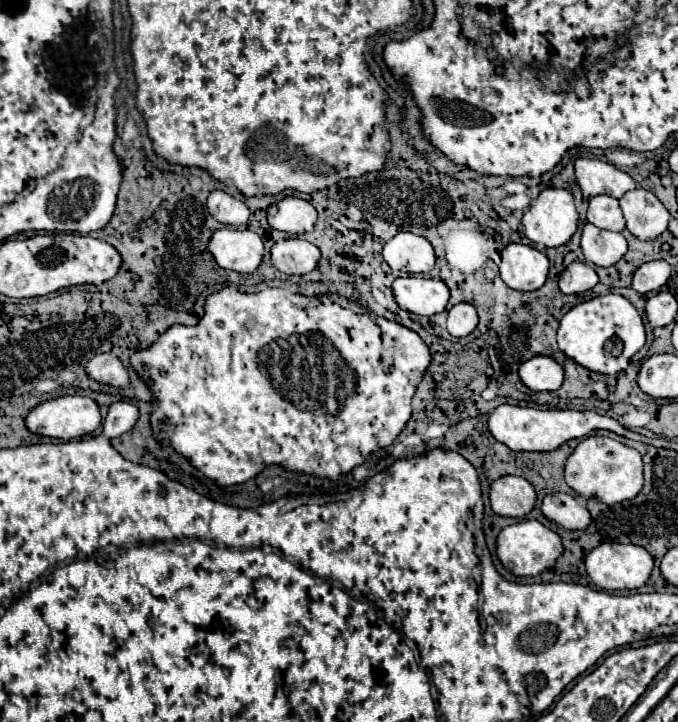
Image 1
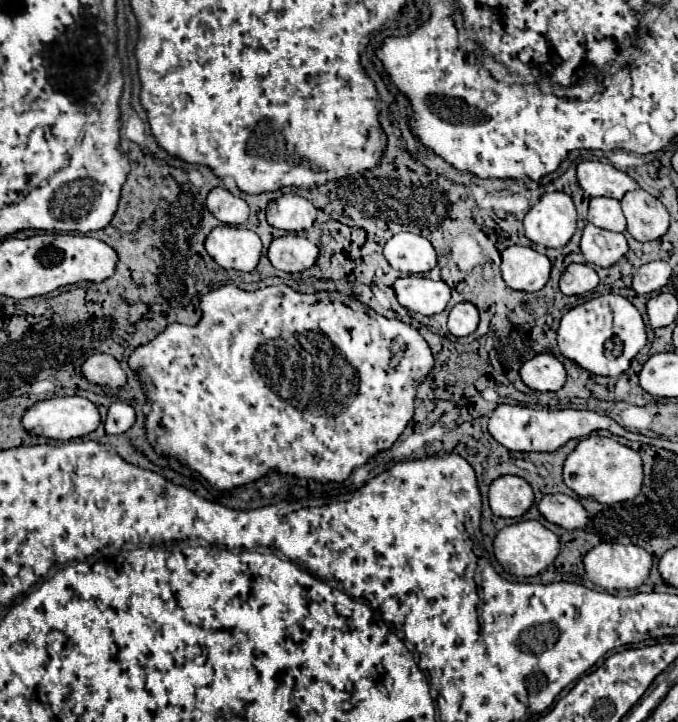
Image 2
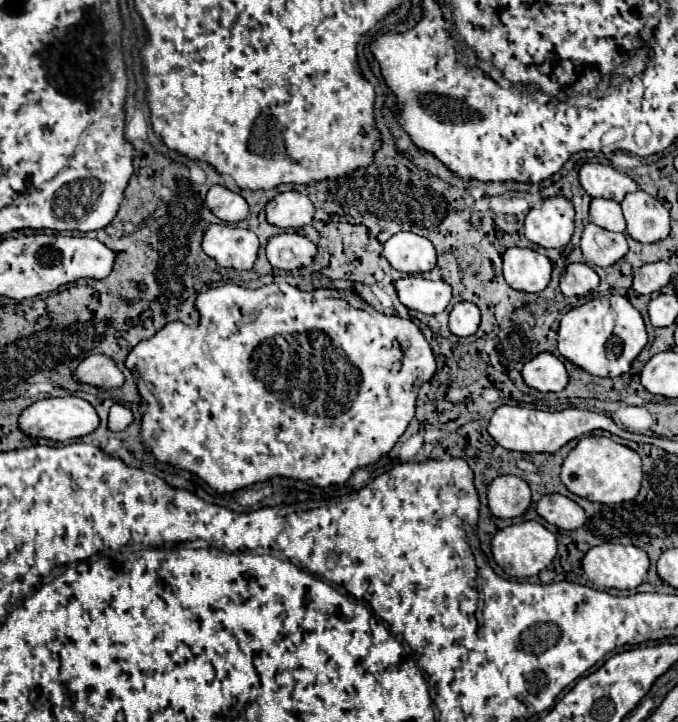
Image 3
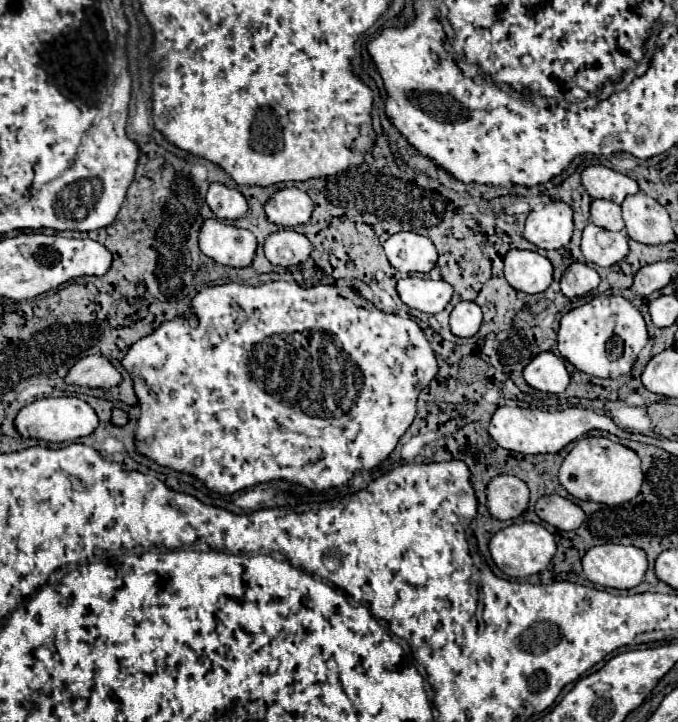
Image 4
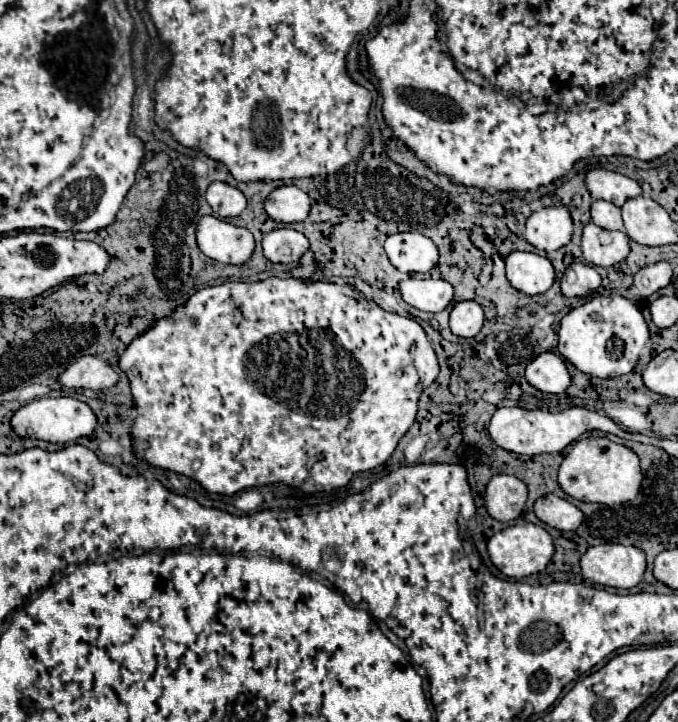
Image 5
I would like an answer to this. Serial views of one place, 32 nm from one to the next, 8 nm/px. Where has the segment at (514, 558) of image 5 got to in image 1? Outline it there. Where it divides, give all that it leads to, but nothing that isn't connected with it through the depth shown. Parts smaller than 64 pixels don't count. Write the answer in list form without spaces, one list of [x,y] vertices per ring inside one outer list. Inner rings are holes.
[[[522,520],[506,526],[496,538],[496,554],[502,566],[514,576],[538,576],[546,568],[554,566],[556,558],[562,554],[562,542],[556,532],[540,524],[538,520]]]

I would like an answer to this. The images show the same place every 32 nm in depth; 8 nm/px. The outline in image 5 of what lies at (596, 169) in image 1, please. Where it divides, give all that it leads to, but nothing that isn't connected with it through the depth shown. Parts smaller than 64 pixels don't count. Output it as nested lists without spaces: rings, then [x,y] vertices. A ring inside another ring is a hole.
[[[590,170],[586,174],[586,184],[594,200],[606,200],[622,208],[622,204],[630,198],[642,194],[642,188],[636,180],[630,180],[624,174],[608,172],[608,170]]]

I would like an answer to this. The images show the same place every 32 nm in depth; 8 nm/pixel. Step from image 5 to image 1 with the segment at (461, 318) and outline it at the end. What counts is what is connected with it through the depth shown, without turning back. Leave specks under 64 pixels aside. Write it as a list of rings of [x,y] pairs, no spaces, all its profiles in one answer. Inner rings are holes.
[[[462,302],[452,306],[452,310],[448,312],[448,332],[456,338],[468,336],[470,332],[474,332],[476,326],[478,326],[478,314],[472,304]]]

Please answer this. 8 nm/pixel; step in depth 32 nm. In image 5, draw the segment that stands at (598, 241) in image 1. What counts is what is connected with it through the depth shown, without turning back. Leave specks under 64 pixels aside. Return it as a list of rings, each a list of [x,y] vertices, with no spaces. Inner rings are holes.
[[[590,222],[582,234],[582,254],[588,264],[608,268],[628,258],[630,240],[624,232],[610,232]]]

